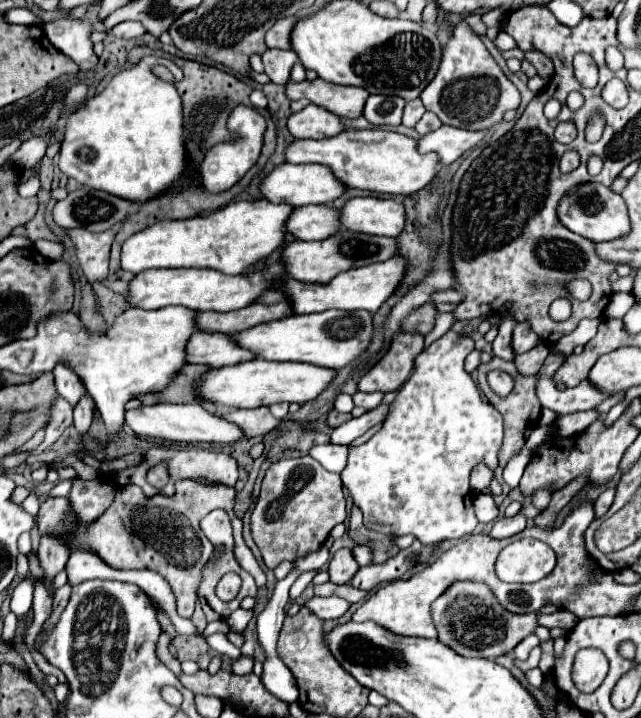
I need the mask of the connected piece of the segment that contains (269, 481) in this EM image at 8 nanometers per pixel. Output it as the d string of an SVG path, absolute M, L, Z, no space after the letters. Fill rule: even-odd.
M306 455L306 457L298 457L298 459L282 459L282 461L272 463L272 465L268 467L266 475L264 475L260 495L258 495L256 507L254 507L254 511L252 511L252 537L254 537L254 543L258 545L258 549L260 549L260 553L262 553L262 559L264 559L264 563L266 563L266 567L268 567L268 569L274 569L274 567L278 567L282 561L296 561L298 557L304 557L304 555L308 555L308 553L312 553L312 551L318 551L318 549L322 547L322 543L326 541L326 537L330 535L330 531L332 531L338 523L344 523L344 519L346 519L346 499L344 499L344 493L342 493L342 481L336 477L336 473L326 471L316 459L312 459L312 457L308 457L308 455Z

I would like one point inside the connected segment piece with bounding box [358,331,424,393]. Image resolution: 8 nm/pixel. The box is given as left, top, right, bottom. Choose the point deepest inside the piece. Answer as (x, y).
(389, 374)

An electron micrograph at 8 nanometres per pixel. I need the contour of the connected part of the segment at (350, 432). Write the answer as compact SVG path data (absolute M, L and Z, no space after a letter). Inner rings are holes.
M382 403L380 407L376 407L376 409L368 411L368 413L364 413L362 417L350 419L350 421L346 421L344 425L332 429L332 433L330 433L330 443L332 443L332 445L346 445L346 447L348 447L354 439L358 439L360 435L364 435L370 427L374 427L374 425L380 423L380 421L384 421L386 417L388 417L388 405Z

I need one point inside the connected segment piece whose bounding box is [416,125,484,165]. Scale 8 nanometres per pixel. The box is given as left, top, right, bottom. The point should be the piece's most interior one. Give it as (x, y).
(448, 143)

